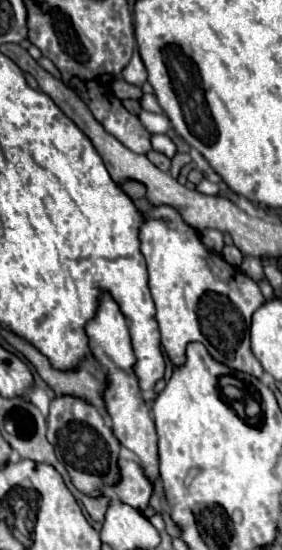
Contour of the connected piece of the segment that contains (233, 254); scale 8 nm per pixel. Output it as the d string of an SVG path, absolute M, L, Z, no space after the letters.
M225 245L222 248L222 258L226 260L226 262L230 262L232 266L240 266L242 264L242 252L236 248L235 245Z

